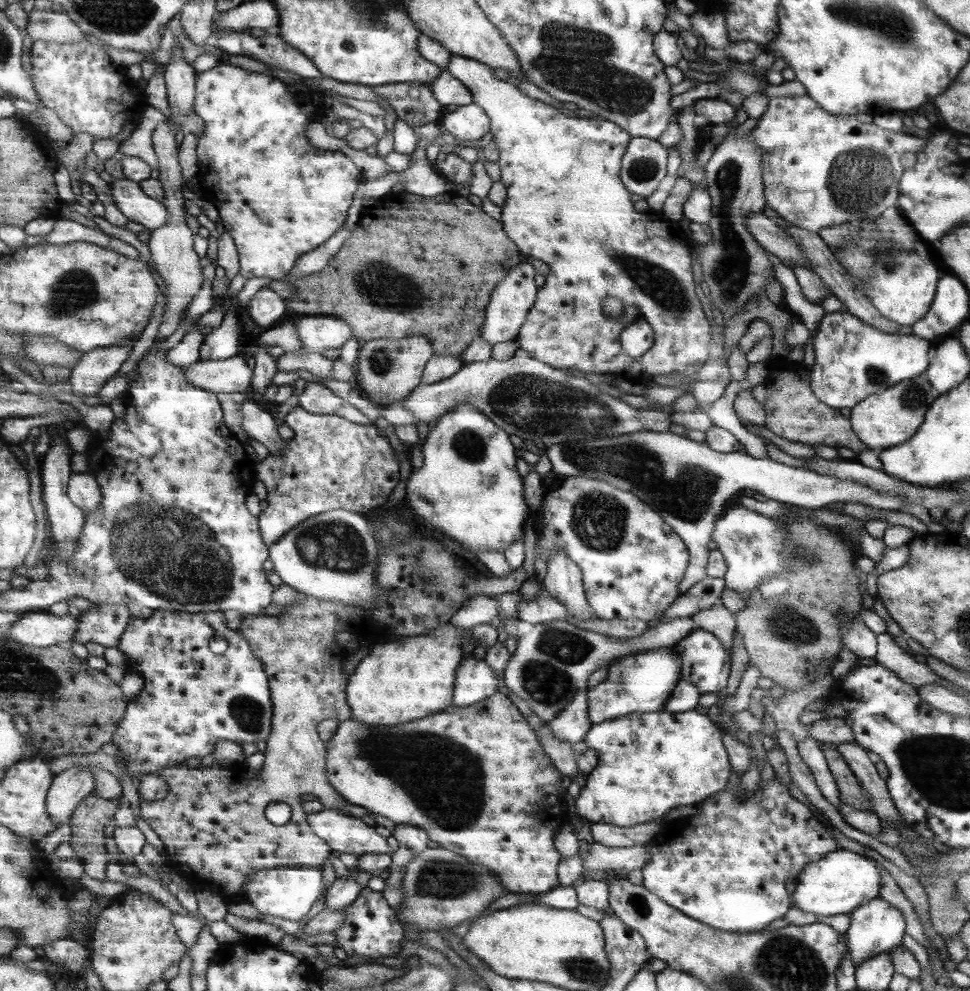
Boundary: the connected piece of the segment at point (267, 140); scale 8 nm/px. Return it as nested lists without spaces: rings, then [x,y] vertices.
[[[228,64],[214,67],[207,71],[198,73],[196,84],[196,113],[206,120],[206,130],[203,137],[197,140],[196,153],[201,168],[200,177],[202,185],[202,198],[213,204],[220,214],[220,219],[226,230],[233,235],[240,252],[240,272],[231,284],[229,284],[230,294],[233,292],[241,292],[247,280],[255,277],[268,277],[273,280],[283,280],[289,276],[289,272],[295,268],[295,263],[301,256],[315,250],[321,246],[329,236],[335,234],[339,227],[346,222],[347,212],[351,204],[354,203],[355,192],[358,192],[359,184],[362,183],[362,170],[354,165],[349,157],[343,155],[339,151],[327,151],[315,148],[307,136],[305,136],[305,126],[309,122],[319,122],[318,114],[325,107],[319,103],[309,115],[301,109],[303,96],[291,95],[289,85],[277,80],[275,77],[267,75],[267,73],[257,73],[253,71],[243,70],[240,67],[230,67]]]

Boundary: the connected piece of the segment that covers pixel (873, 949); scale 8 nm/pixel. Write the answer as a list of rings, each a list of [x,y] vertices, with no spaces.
[[[881,898],[872,899],[867,904],[858,906],[849,914],[851,922],[849,928],[844,932],[844,936],[848,946],[848,958],[850,958],[853,966],[856,967],[870,956],[888,952],[890,948],[899,945],[902,941],[903,928],[905,928],[903,915]]]

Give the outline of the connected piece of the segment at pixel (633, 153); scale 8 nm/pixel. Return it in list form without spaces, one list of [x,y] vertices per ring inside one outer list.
[[[629,137],[619,162],[619,179],[625,190],[646,200],[666,176],[667,156],[659,142]]]

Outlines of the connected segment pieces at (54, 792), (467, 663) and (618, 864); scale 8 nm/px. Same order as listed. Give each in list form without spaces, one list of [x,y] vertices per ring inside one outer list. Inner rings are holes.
[[[77,765],[54,777],[47,797],[47,814],[58,826],[72,820],[78,806],[96,789],[92,768]]]
[[[465,655],[455,671],[453,706],[467,707],[489,699],[497,692],[495,671],[482,660]]]
[[[591,844],[588,855],[584,858],[584,870],[641,870],[650,859],[647,844],[636,844],[625,848],[611,848]]]

